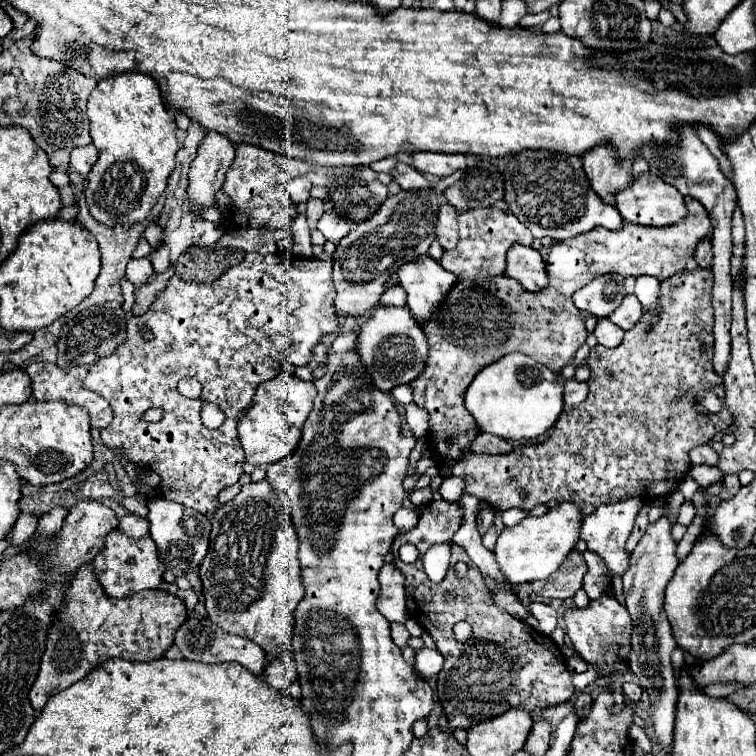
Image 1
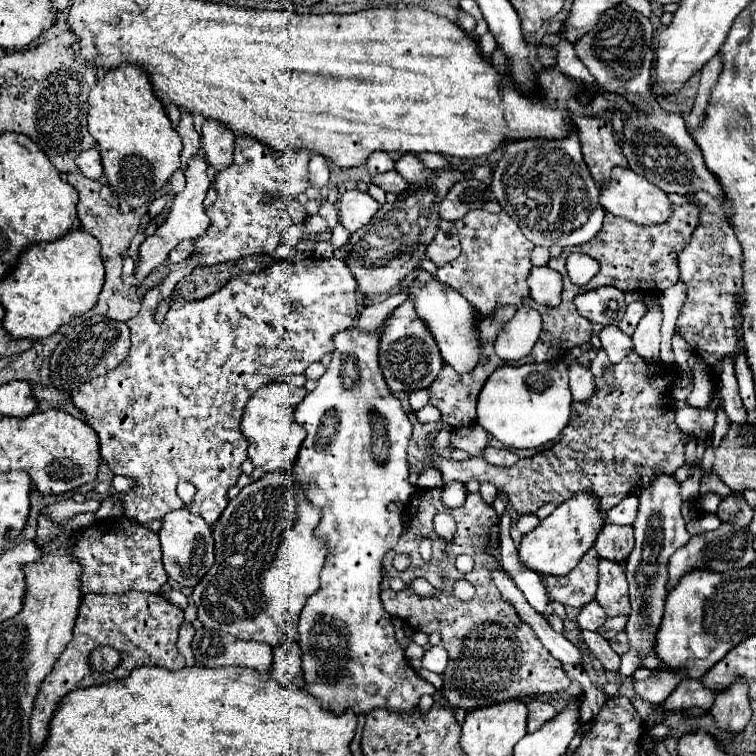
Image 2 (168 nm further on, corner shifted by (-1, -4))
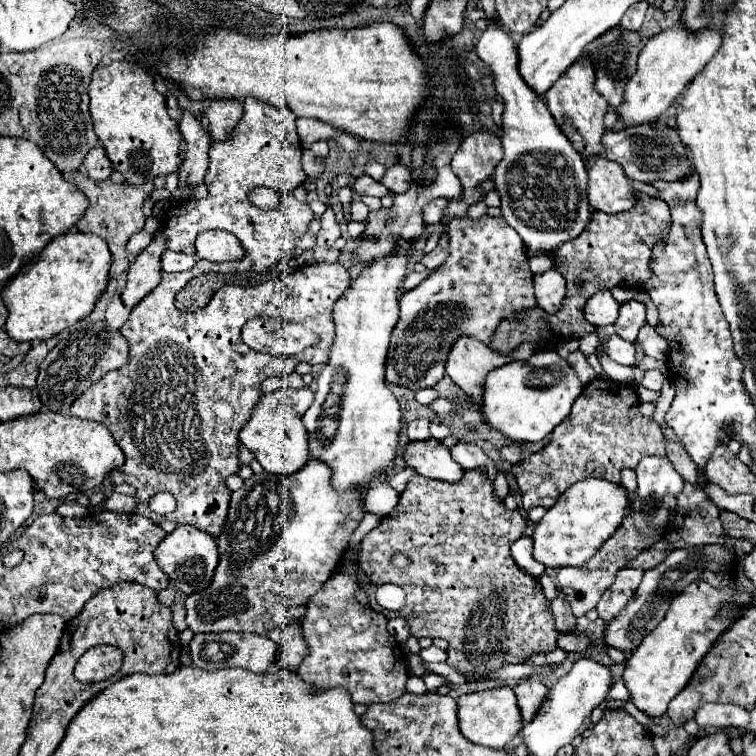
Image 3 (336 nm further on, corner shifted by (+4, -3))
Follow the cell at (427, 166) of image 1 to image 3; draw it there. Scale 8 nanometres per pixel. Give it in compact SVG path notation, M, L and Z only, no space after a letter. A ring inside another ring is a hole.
M395 165L395 167L389 167L385 171L385 175L381 177L381 183L395 191L395 193L405 193L409 189L409 183L411 183L411 171L405 167L405 165Z

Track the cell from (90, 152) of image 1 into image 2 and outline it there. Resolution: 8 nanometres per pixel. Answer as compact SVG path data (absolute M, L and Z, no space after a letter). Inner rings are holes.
M92 148L92 150L82 152L82 154L76 158L76 164L78 164L78 168L82 170L82 174L84 174L86 178L98 180L98 178L102 178L102 174L104 174L104 166L102 166L98 148Z

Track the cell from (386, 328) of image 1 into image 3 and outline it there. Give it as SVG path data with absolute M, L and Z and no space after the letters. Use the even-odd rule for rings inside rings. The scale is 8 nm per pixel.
M483 215L479 219L455 217L455 221L449 221L447 225L447 235L451 249L449 259L439 269L435 269L425 281L421 281L421 285L403 293L399 299L401 317L391 335L385 379L387 383L403 385L411 391L427 389L441 381L447 353L459 335L467 333L483 343L489 343L493 331L497 329L503 317L511 317L511 313L525 311L535 305L533 273L527 263L523 239L513 227L507 225L507 221L503 221L503 217L489 217L489 215Z

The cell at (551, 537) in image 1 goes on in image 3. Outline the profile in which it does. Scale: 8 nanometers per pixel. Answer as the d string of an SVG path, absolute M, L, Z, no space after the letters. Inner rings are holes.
M585 479L571 485L537 523L533 531L533 559L551 569L583 565L583 561L587 561L619 527L629 503L631 497L625 487L603 479Z

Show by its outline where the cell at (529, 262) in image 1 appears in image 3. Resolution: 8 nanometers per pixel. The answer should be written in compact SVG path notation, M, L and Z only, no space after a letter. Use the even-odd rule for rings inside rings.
M549 269L545 273L535 275L535 299L537 305L547 313L557 313L561 307L561 301L565 297L565 279L559 271Z

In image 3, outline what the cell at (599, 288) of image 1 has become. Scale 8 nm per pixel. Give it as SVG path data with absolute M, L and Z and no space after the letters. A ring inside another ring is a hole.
M599 291L595 293L587 305L585 305L585 319L589 323L593 323L595 327L603 327L603 325L613 325L619 313L619 303L615 301L615 297L611 295L611 291Z

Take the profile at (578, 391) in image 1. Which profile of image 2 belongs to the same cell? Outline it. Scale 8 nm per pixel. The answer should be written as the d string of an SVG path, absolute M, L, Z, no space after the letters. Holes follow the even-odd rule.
M580 362L570 364L570 390L574 400L586 400L594 394L594 376L588 366L582 366Z

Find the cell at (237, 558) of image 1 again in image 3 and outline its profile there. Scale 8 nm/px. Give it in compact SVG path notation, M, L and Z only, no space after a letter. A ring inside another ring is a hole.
M309 461L293 475L261 473L245 479L245 485L233 493L227 521L215 537L219 565L211 585L187 597L187 625L193 633L257 633L269 635L271 629L289 625L289 609L307 605L321 583L335 571L339 555L349 543L351 533L363 519L361 497L357 491L337 493L331 489L331 469L321 461Z

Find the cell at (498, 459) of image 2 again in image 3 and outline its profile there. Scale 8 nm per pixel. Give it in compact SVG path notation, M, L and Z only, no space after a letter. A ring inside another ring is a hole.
M511 443L511 445L505 445L499 449L499 455L503 461L509 461L509 463L519 463L521 461L521 449L517 443Z

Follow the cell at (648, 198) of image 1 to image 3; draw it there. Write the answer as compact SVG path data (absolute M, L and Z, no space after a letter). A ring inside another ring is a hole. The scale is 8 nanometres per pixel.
M591 157L585 159L585 165L589 173L587 197L595 211L621 213L635 207L635 189L631 179L623 169L619 169L619 165L615 165L615 161Z

